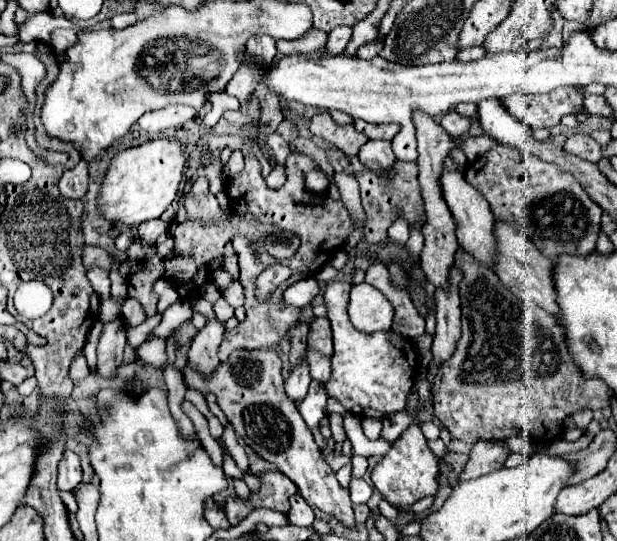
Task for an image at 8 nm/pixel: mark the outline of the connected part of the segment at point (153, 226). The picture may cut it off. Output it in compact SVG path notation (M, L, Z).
M153 219L142 223L138 227L139 236L147 243L155 243L156 239L163 233L167 233L170 224L162 219Z

